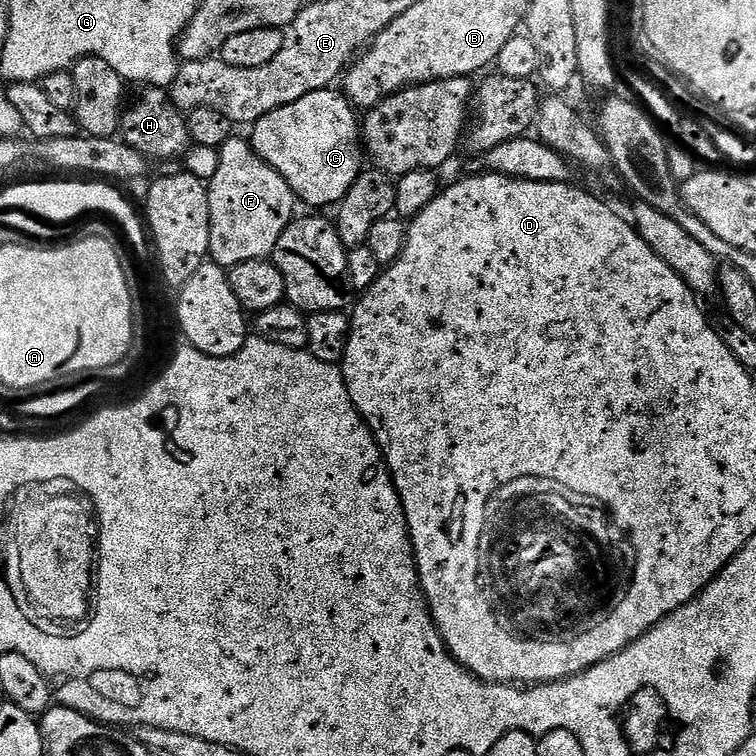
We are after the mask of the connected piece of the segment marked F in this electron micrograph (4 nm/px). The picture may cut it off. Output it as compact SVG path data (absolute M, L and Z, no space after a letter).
M229 138L220 145L218 155L221 160L216 164L216 173L212 180L207 181L208 201L210 202L210 246L208 256L211 263L219 264L221 268L229 270L247 260L262 260L271 257L276 248L278 238L293 223L292 211L298 205L298 197L291 186L282 178L282 174L275 172L272 167L257 156L256 151L247 139L236 140Z

